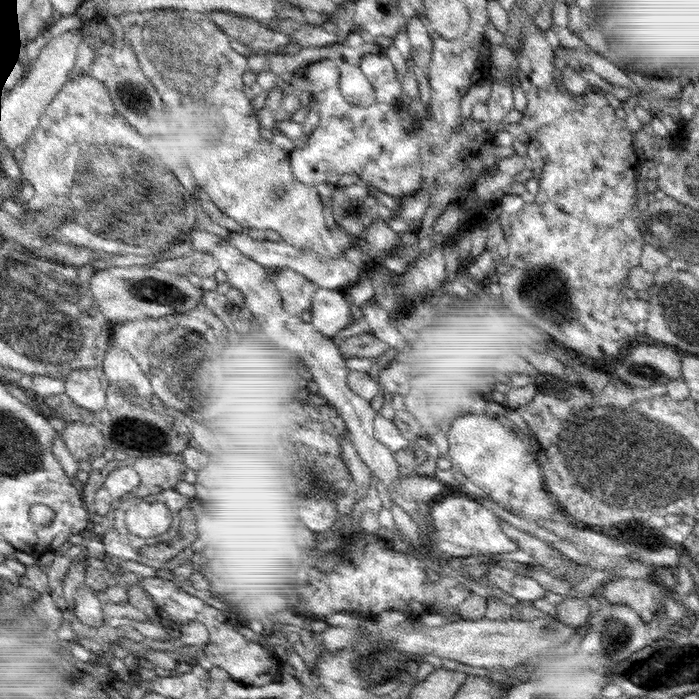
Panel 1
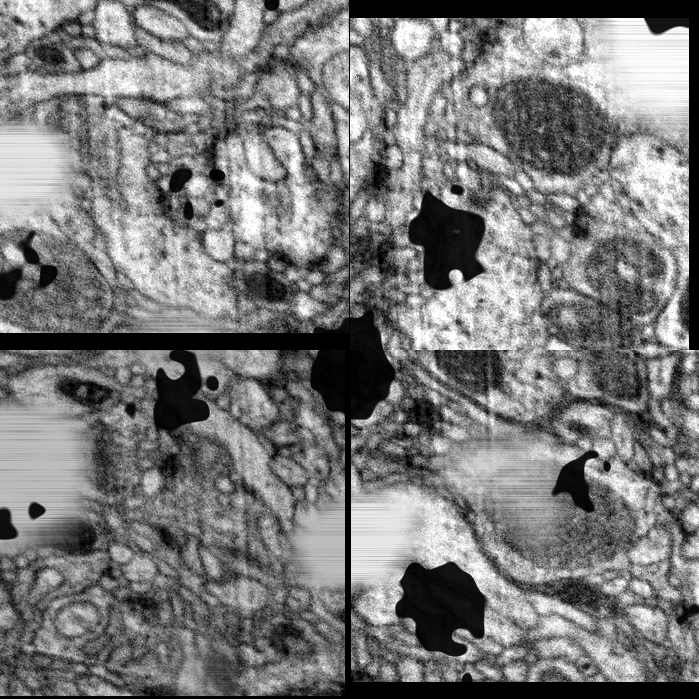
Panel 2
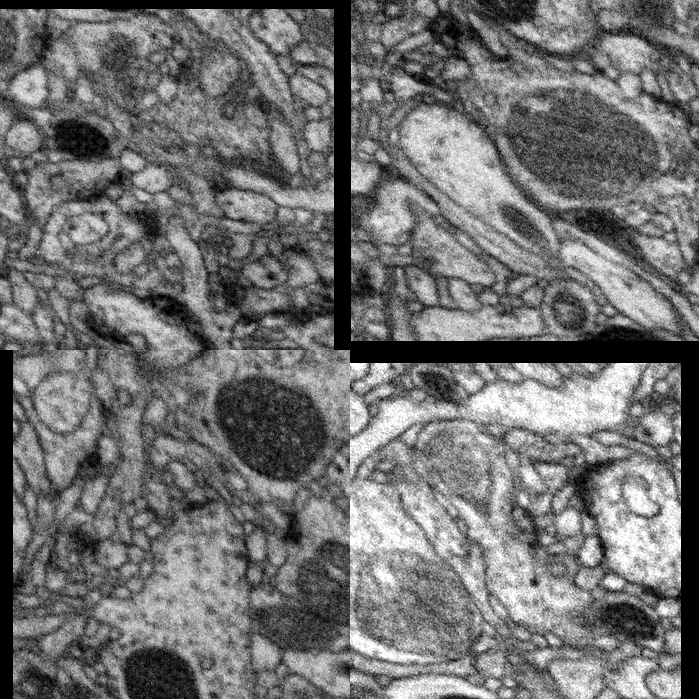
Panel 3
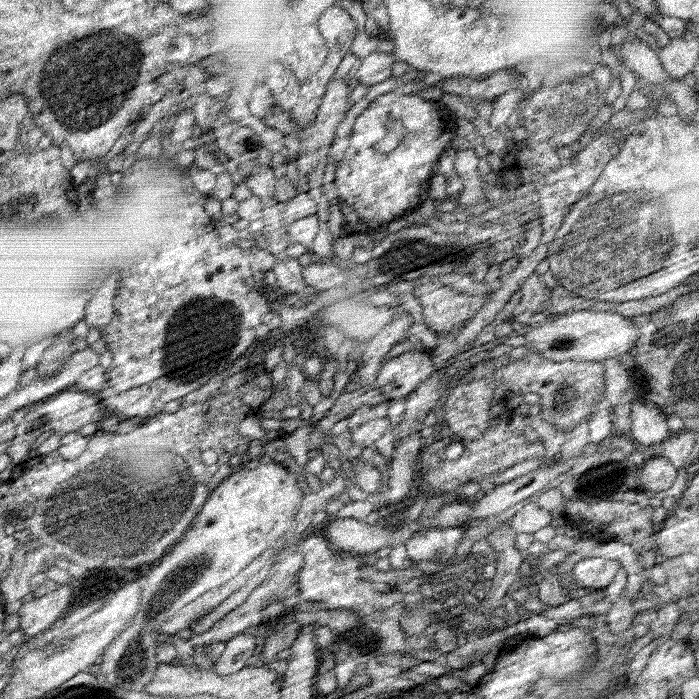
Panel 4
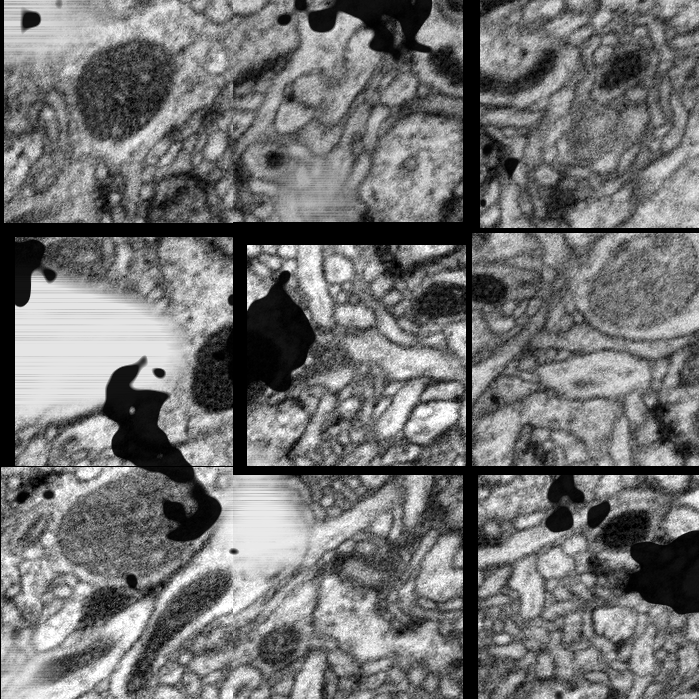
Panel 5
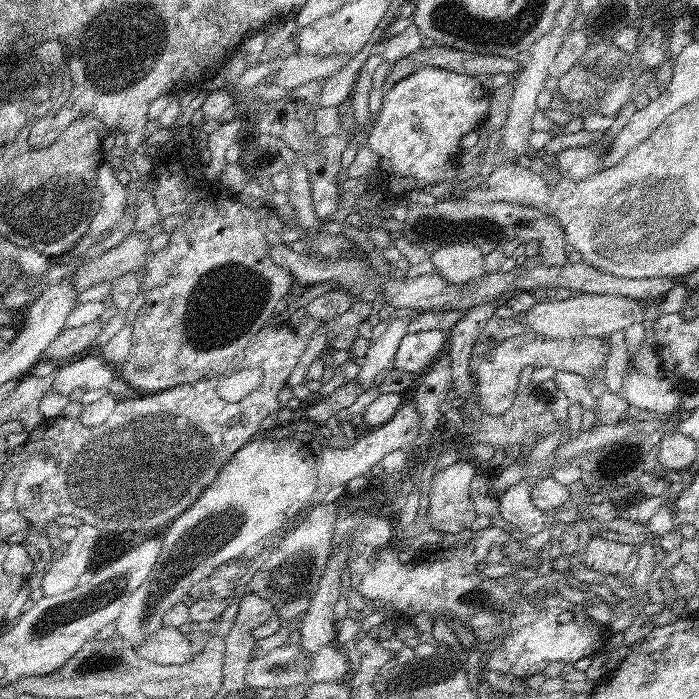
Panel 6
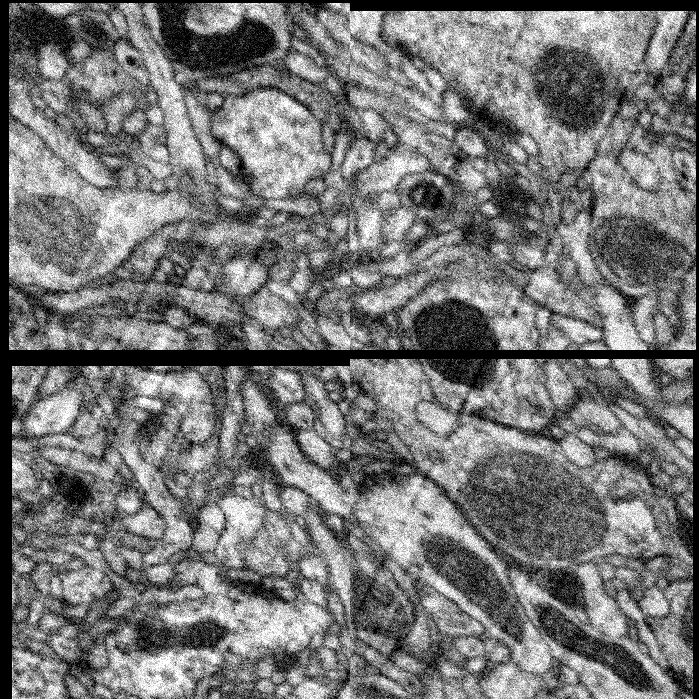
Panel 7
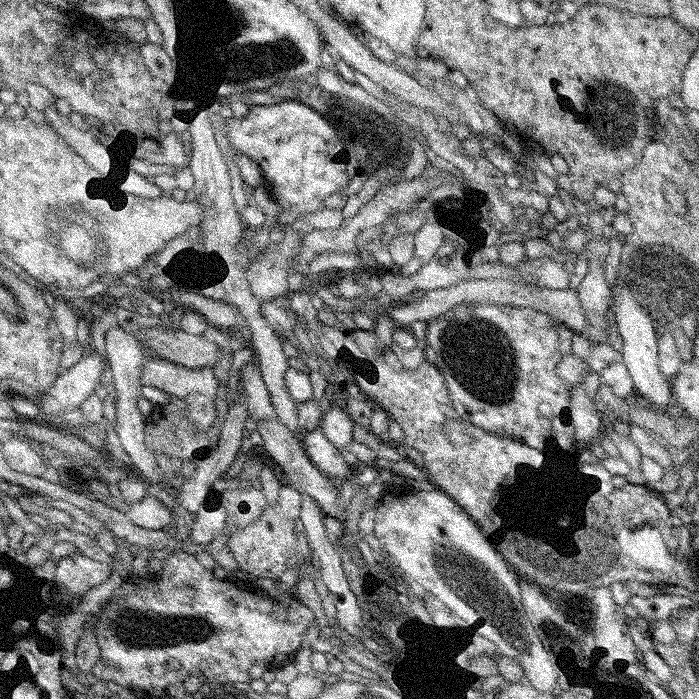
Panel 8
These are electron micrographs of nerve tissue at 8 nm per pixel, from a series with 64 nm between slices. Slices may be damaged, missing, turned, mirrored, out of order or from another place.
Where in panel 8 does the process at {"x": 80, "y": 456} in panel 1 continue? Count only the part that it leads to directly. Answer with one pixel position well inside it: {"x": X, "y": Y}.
{"x": 23, "y": 457}

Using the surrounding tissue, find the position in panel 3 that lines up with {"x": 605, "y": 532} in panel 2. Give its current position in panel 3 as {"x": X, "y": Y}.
{"x": 628, "y": 164}

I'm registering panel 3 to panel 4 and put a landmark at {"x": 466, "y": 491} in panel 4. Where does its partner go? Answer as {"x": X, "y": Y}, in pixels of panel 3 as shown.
{"x": 216, "y": 150}

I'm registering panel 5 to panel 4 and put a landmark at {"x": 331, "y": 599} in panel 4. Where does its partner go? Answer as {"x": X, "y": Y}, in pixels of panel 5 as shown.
{"x": 336, "y": 637}

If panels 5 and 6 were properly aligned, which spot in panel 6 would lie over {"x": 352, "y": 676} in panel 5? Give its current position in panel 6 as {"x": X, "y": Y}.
{"x": 362, "y": 610}

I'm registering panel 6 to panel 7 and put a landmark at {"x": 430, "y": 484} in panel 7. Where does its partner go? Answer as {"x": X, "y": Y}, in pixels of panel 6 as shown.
{"x": 246, "y": 450}

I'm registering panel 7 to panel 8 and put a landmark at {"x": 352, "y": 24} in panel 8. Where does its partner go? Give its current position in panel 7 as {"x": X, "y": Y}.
{"x": 318, "y": 7}

